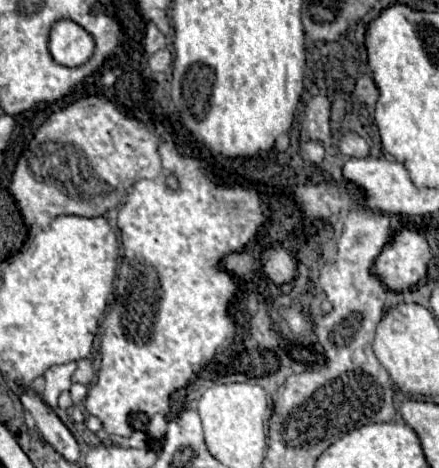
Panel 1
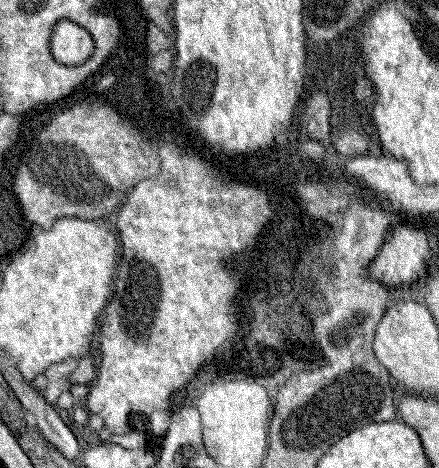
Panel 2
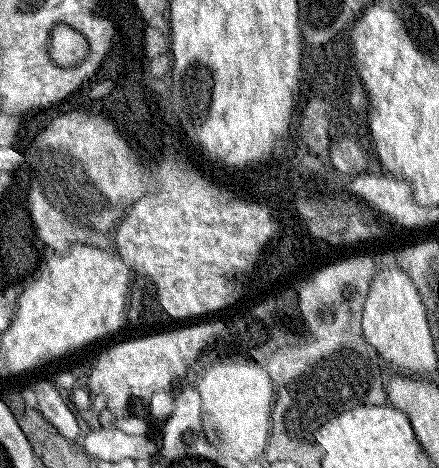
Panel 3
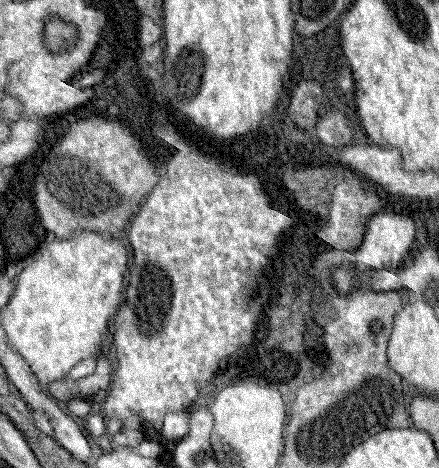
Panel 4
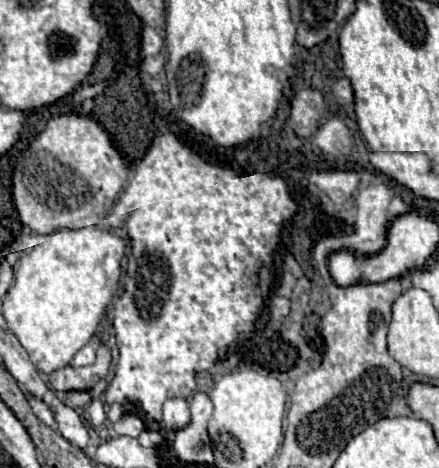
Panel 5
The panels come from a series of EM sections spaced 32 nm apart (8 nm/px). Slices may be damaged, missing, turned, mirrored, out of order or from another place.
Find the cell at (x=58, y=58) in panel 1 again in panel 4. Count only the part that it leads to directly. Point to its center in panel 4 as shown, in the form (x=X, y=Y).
(x=58, y=35)

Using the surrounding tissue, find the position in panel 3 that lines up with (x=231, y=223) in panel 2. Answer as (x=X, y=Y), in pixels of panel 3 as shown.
(x=231, y=240)

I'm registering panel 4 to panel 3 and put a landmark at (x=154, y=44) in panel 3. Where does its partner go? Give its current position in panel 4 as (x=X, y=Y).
(x=146, y=33)

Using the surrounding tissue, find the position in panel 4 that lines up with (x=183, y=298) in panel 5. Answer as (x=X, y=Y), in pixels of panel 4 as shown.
(x=184, y=308)

